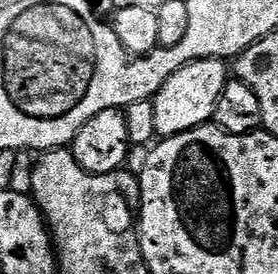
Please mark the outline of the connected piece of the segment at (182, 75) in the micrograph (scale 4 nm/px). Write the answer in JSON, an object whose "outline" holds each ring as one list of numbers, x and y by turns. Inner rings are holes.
{"outline":[[198,60,177,70,151,100,156,137,176,136,208,123,214,117,219,95,228,79,229,68,222,60]]}

